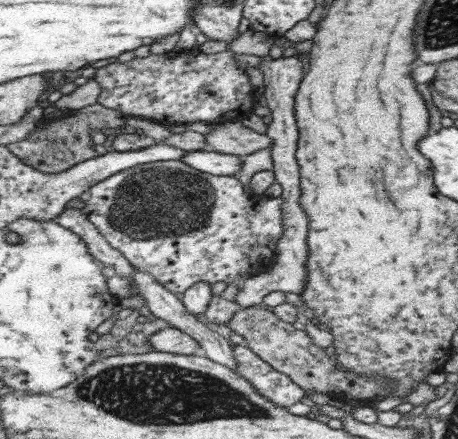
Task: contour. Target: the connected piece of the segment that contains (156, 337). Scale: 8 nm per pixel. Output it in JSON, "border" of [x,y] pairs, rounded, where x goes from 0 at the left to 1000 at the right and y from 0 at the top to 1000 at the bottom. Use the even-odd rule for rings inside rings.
{"border":[[[378,743],[343,754],[325,768],[325,779],[343,802],[386,804],[395,809],[445,806],[441,781],[417,761]]]}

